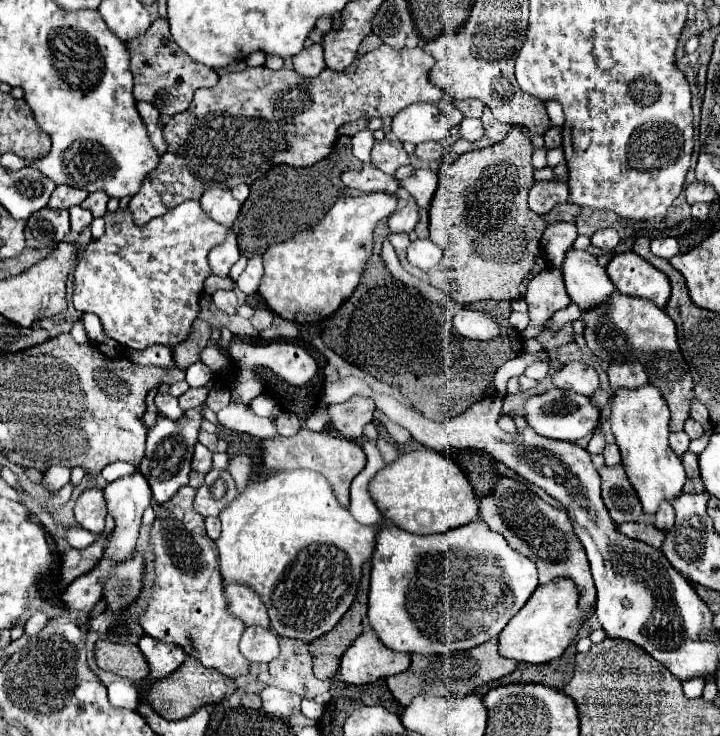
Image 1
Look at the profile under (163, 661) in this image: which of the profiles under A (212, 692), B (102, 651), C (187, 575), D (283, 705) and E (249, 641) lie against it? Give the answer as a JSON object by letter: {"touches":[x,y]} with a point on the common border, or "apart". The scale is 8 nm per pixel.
{"A":{"touches":[168,673]},"B":{"touches":[147,660]},"C":{"touches":[167,642]},"D":"apart","E":"apart"}

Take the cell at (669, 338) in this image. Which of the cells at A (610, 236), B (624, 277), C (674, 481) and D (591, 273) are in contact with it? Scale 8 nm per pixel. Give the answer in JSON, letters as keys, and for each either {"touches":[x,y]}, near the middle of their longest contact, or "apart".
{"A":"apart","B":{"touches":[639,297]},"C":{"touches":[665,403]},"D":{"touches":[599,303]}}

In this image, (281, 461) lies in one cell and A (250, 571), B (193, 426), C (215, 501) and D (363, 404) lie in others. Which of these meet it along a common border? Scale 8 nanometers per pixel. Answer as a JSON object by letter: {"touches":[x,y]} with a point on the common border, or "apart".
{"A":{"touches":[319,473]},"B":"apart","C":"apart","D":{"touches":[346,437]}}

